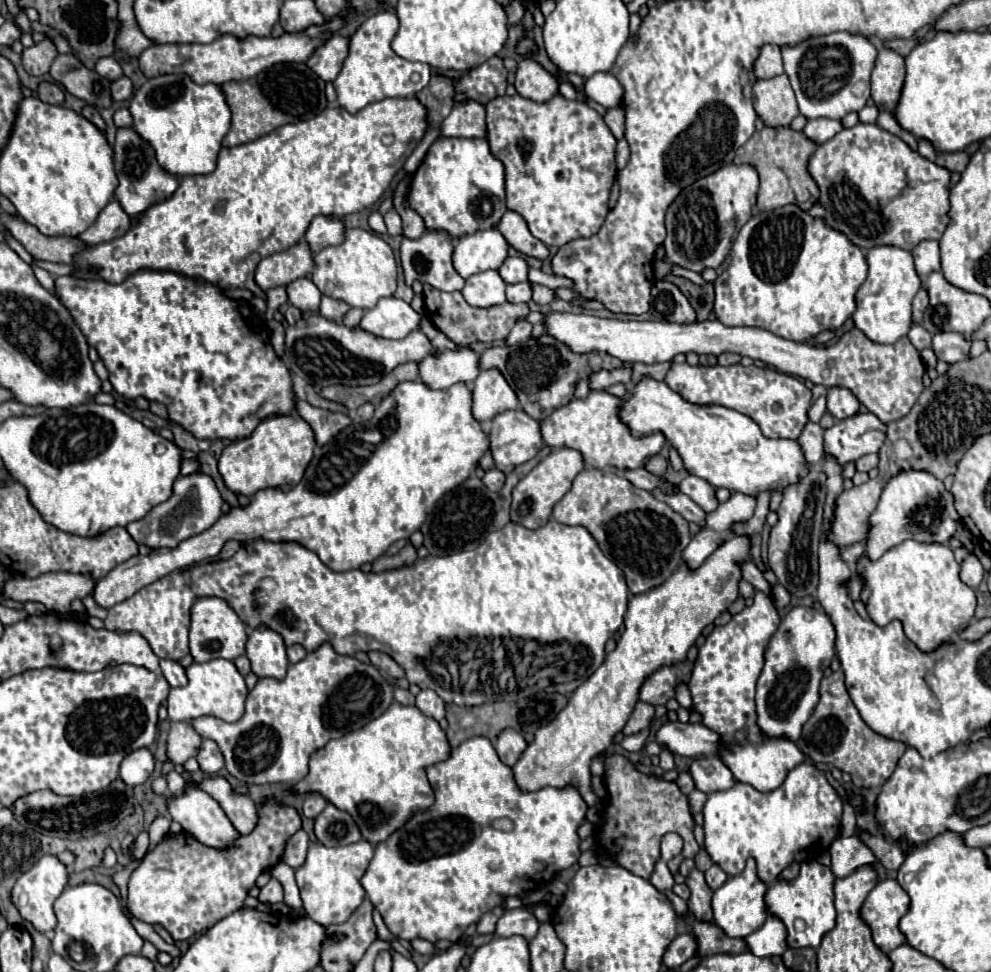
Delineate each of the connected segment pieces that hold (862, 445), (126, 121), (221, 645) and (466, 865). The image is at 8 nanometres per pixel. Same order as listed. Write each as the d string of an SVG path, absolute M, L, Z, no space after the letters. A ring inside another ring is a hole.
M857 412L825 430L825 452L847 464L865 454L879 452L887 426L871 412Z
M119 108L119 110L114 113L113 119L118 128L129 127L133 124L133 118L131 118L131 114L129 114L127 108Z
M205 596L193 602L189 648L195 662L209 662L215 658L235 660L245 652L245 642L247 642L247 628L243 620L235 614L235 610L227 604L227 600L217 596Z
M475 736L471 740L465 740L459 748L453 750L451 754L453 758L445 760L445 762L439 762L435 766L431 766L427 770L427 776L429 776L429 782L433 786L433 790L437 790L437 798L435 798L435 804L425 810L425 812L419 812L415 814L403 828L399 828L395 834L391 834L385 842L381 842L377 848L375 848L375 856L365 872L365 876L361 878L361 884L369 896L369 900L373 902L373 906L381 912L387 928L397 936L397 938L403 938L403 940L415 940L415 938L423 938L423 940L429 940L429 942L435 942L435 940L449 940L449 942L455 942L457 938L463 936L463 932L479 922L479 918L493 910L497 904L503 902L503 898L507 896L517 896L521 892L529 892L529 890L537 890L537 888L543 888L547 886L555 874L563 868L569 868L573 866L579 856L581 856L581 850L579 850L579 836L577 836L577 830L579 826L585 822L585 812L587 812L587 804L581 796L581 792L573 786L573 784L567 784L563 788L551 788L551 786L544 787L543 790L537 790L537 792L531 792L531 794L523 794L515 781L513 780L512 768L503 764L499 759L493 744L487 740L487 738L481 738L481 736ZM499 818L509 818L513 822L513 830L505 832L505 830L499 830L493 826L495 820Z

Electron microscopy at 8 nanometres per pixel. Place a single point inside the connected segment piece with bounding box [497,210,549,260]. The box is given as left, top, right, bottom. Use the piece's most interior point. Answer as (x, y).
(512, 226)

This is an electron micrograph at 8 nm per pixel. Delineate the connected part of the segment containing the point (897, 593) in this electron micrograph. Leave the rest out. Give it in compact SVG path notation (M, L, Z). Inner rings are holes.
M907 540L889 548L879 560L861 556L855 564L863 578L861 602L869 618L877 626L887 626L891 620L901 620L905 634L919 650L935 650L943 642L951 642L955 630L963 630L975 614L975 592L959 578L959 564L947 544Z

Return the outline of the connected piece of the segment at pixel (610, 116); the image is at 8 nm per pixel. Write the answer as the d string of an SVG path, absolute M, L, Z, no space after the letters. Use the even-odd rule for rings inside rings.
M611 108L605 114L605 124L609 126L609 130L613 132L613 136L617 140L623 138L625 134L625 118L623 118L623 108Z

